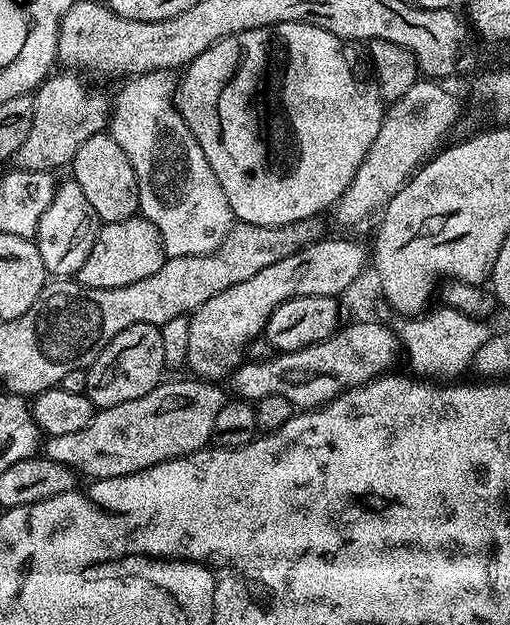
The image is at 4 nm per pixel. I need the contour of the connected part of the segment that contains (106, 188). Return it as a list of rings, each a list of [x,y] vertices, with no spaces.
[[[102,132],[84,142],[83,148],[75,152],[72,170],[72,181],[83,188],[83,196],[87,196],[87,201],[91,203],[91,208],[95,208],[102,223],[122,222],[138,217],[141,209],[139,180],[135,176],[135,168],[131,168],[131,160],[127,160],[127,152],[123,152],[123,148],[115,144],[112,133]]]

